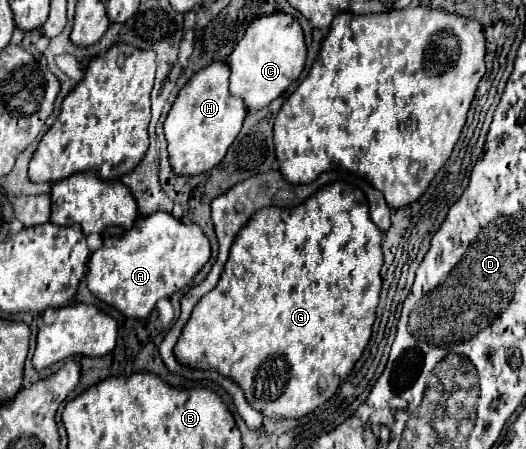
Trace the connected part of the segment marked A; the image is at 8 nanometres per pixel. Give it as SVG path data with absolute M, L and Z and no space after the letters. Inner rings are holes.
M155 212L139 218L123 236L109 236L103 246L91 254L87 286L99 300L117 308L129 318L147 318L157 300L169 298L185 288L211 256L209 238L197 224L173 218L167 212Z

